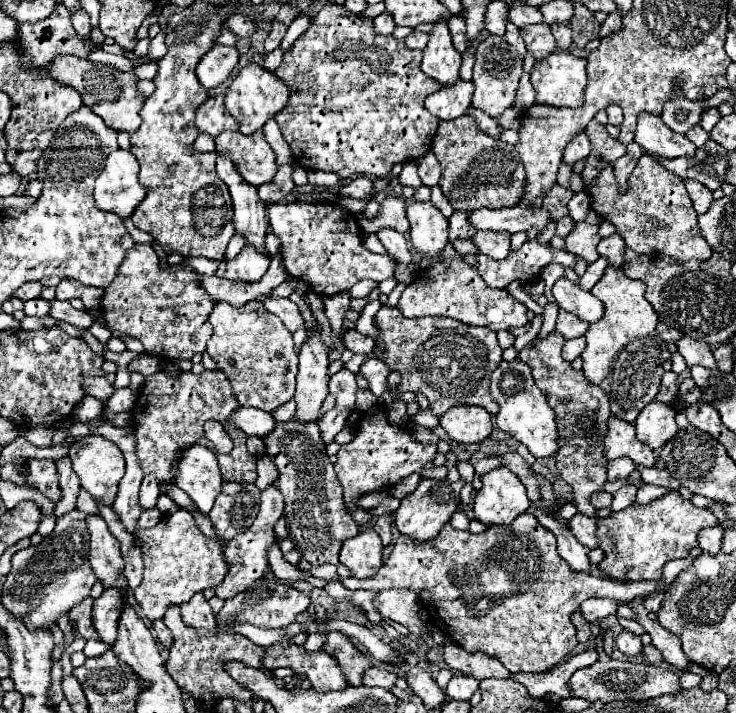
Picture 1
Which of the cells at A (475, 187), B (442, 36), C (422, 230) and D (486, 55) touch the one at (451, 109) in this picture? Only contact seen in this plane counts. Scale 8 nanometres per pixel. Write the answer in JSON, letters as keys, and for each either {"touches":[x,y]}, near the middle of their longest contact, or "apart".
{"A":{"touches":[452,118]},"B":{"touches":[450,84]},"C":"apart","D":{"touches":[473,92]}}

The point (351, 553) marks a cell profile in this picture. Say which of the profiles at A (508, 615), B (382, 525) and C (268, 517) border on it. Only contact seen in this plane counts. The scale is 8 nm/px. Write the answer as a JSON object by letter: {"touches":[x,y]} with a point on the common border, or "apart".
{"A":{"touches":[369,576]},"B":{"touches":[377,534]},"C":"apart"}

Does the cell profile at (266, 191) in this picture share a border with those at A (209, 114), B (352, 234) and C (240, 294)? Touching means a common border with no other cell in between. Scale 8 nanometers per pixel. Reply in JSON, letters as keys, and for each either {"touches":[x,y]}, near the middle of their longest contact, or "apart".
{"A":"apart","B":{"touches":[277,202]},"C":"apart"}

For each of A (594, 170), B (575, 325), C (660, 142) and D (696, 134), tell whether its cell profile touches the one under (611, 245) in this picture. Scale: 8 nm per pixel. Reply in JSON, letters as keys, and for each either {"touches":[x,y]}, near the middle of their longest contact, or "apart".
{"A":"apart","B":"apart","C":"apart","D":"apart"}

